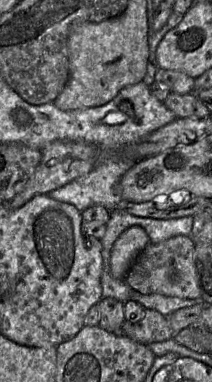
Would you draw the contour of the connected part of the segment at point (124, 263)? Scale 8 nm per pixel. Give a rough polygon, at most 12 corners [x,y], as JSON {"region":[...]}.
{"region":[[134,225],[123,231],[110,253],[113,278],[124,280],[150,243]]}

